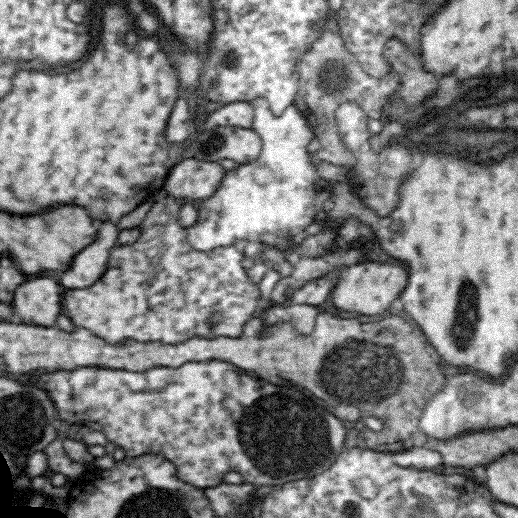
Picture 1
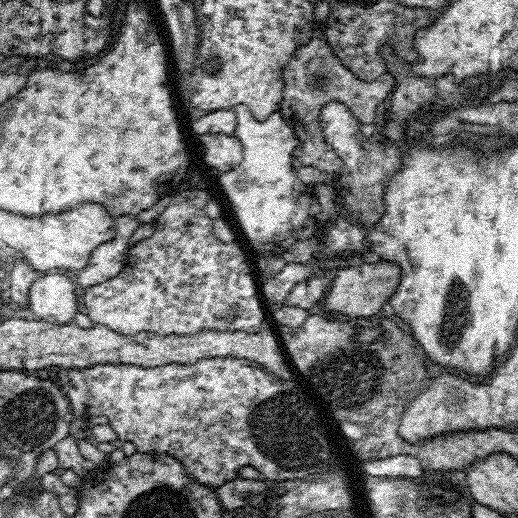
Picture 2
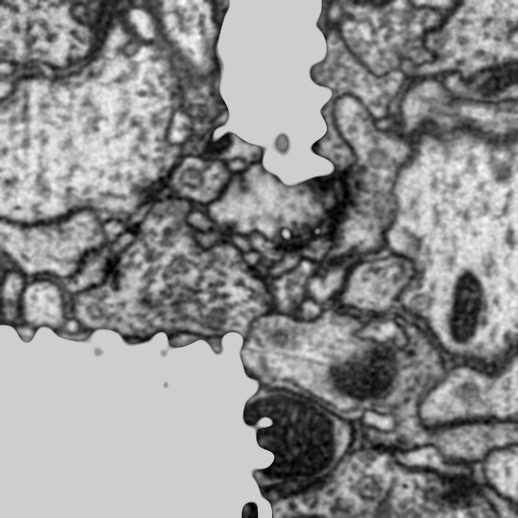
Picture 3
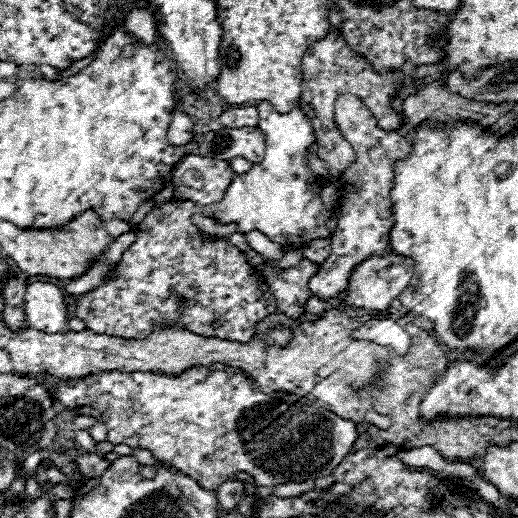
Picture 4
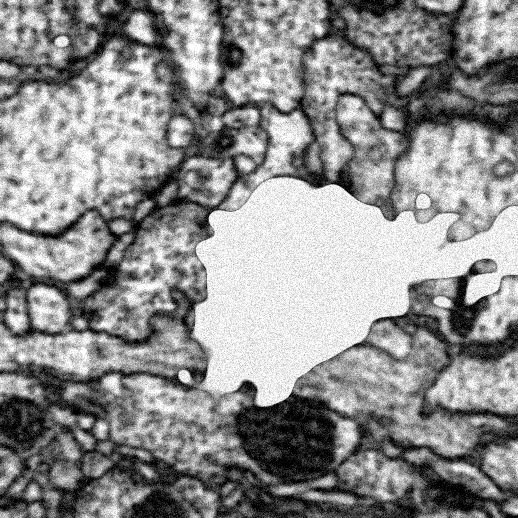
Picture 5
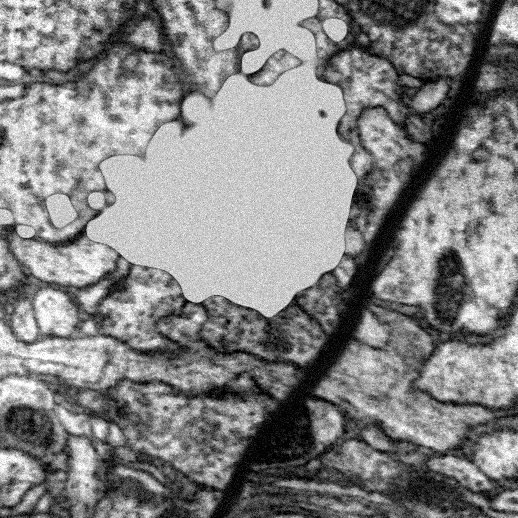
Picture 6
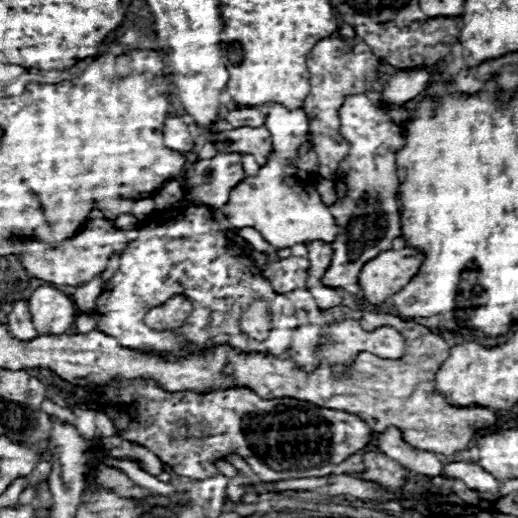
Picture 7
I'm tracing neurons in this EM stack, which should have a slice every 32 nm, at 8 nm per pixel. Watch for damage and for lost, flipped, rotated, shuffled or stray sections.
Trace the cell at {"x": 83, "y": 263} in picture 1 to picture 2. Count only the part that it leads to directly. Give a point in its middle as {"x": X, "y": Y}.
{"x": 105, "y": 263}

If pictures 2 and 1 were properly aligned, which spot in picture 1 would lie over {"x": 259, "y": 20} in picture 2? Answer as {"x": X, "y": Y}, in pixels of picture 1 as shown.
{"x": 275, "y": 14}

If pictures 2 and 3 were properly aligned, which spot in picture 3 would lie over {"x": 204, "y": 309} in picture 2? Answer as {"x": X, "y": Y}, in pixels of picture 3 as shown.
{"x": 186, "y": 315}

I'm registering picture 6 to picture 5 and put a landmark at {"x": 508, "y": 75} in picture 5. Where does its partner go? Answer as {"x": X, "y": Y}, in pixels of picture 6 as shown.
{"x": 490, "y": 64}

